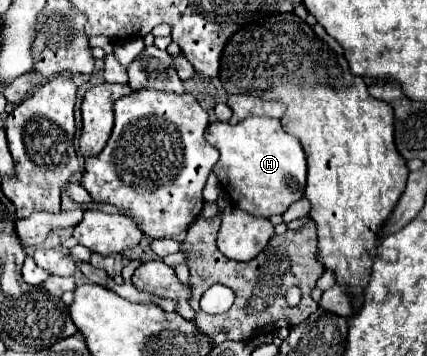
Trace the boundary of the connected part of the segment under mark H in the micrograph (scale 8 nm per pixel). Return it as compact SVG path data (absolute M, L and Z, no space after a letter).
M249 116L237 124L213 122L205 138L221 152L213 172L237 208L253 216L269 218L283 214L295 200L305 196L307 158L301 142L283 130L281 120Z

